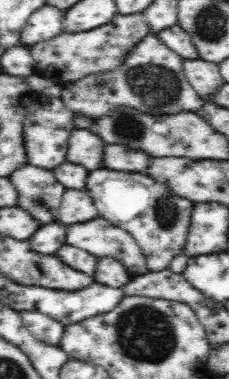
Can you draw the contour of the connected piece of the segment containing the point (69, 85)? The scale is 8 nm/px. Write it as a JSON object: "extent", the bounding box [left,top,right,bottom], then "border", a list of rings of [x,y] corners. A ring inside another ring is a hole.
{"extent":[60,34,205,120],"border":[[[155,34],[147,35],[127,53],[126,59],[117,69],[90,74],[77,81],[61,82],[60,98],[74,114],[91,117],[93,120],[99,120],[121,107],[155,116],[179,112],[197,113],[205,100],[187,80],[183,72],[183,61],[182,56],[165,46]]]}

